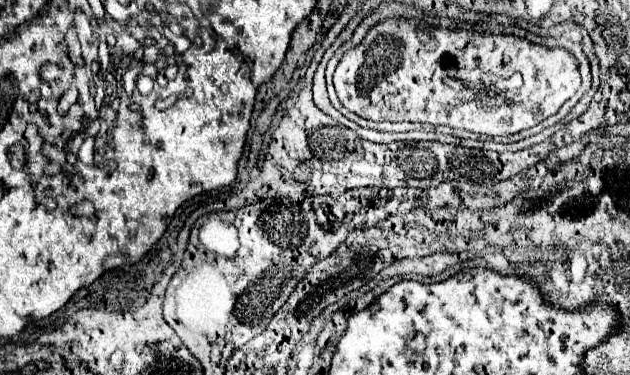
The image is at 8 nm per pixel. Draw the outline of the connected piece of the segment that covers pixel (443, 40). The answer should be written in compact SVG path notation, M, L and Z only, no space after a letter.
M390 16L382 22L378 22L374 28L368 30L368 34L364 36L364 40L344 52L336 72L334 72L334 88L336 94L340 98L340 102L354 114L380 122L380 120L388 120L388 122L426 122L426 124L444 124L444 126L452 126L452 128L462 128L468 132L476 132L476 134L486 134L486 136L506 136L506 134L514 134L526 128L532 128L536 124L540 124L544 118L552 116L558 112L558 108L570 100L576 90L580 86L580 72L578 72L578 60L564 48L546 48L546 46L538 46L526 38L518 38L514 34L488 34L488 32L470 32L470 30L450 30L450 28L434 28L434 26L426 26L424 22L418 20L410 20L410 18L398 18L398 16Z

